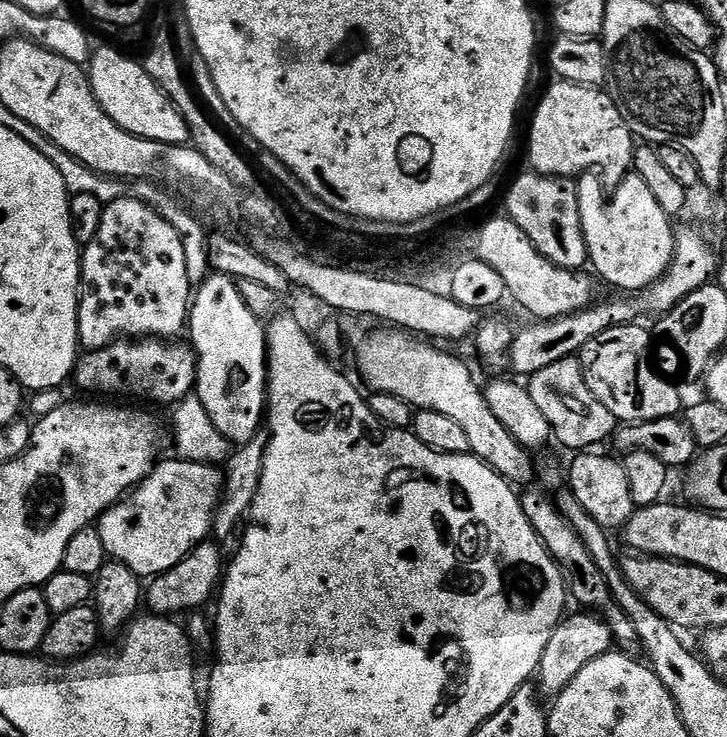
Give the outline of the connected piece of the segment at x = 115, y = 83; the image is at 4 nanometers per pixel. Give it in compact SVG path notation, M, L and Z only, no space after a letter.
M97 47L90 57L90 79L94 98L98 98L102 110L114 122L118 122L122 130L159 144L184 146L189 143L190 133L184 115L176 109L176 103L156 85L154 78L146 74L139 59L131 60L116 48Z

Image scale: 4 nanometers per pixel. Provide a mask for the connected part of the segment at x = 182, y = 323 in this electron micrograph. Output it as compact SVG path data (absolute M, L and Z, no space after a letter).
M129 194L118 198L114 202L105 204L102 214L102 226L98 226L98 234L90 243L83 245L82 259L80 261L80 279L83 284L83 291L80 293L80 309L78 310L78 334L80 335L81 349L93 352L99 348L105 348L115 344L118 340L125 338L176 338L180 331L185 331L190 320L190 301L194 296L194 286L188 277L188 255L184 249L182 238L174 226L151 208L149 204L137 200L135 195Z

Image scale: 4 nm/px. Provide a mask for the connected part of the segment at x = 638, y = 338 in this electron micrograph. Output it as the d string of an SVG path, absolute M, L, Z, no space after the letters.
M640 322L619 324L610 330L602 330L602 334L590 338L578 354L590 390L607 404L620 422L676 418L685 407L679 390L652 369L652 336L642 325Z

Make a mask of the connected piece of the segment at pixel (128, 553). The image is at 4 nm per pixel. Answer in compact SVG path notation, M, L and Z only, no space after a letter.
M161 459L141 484L106 509L98 521L109 557L130 566L141 578L155 578L178 566L186 554L209 539L224 494L226 476L217 465L171 459Z

